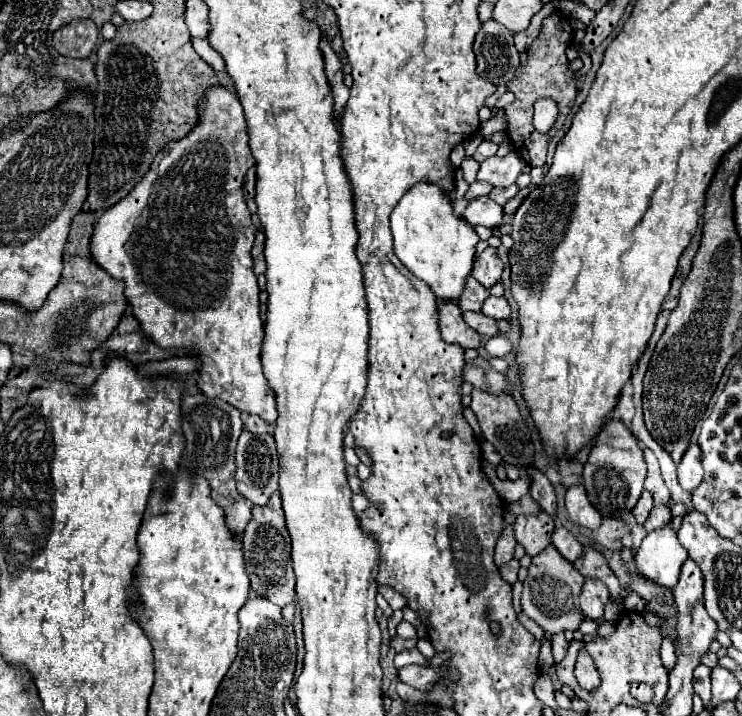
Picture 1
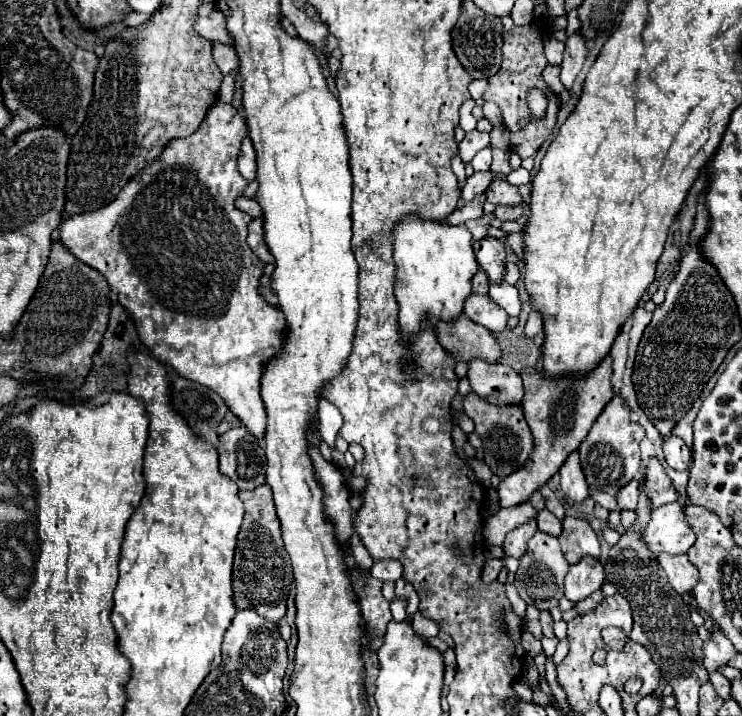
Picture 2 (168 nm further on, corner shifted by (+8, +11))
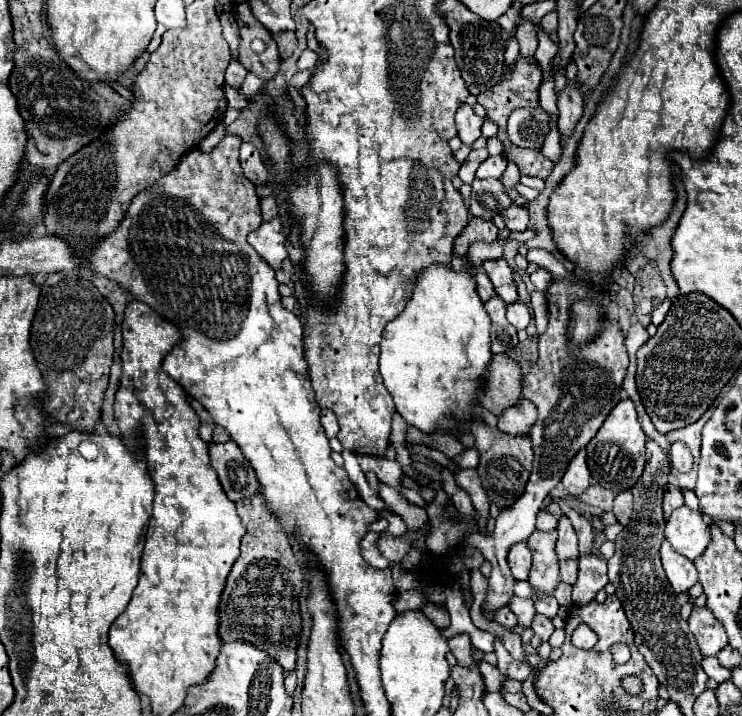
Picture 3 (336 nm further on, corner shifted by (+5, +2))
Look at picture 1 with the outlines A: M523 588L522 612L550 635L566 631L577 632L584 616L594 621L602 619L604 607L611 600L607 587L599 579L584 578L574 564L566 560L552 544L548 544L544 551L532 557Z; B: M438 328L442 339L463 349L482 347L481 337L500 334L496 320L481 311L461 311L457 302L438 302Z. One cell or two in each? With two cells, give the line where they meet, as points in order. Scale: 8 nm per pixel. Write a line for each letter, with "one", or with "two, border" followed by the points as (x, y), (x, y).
A: two, border (585, 578), (578, 596), (579, 607), (584, 615)
B: two, border (463, 312), (463, 320), (481, 335)

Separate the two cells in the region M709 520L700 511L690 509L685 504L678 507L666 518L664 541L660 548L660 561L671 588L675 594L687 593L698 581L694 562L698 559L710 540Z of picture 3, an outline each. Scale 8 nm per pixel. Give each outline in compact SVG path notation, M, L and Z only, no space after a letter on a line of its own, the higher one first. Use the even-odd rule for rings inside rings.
M683 504L666 518L664 540L681 556L695 562L709 543L709 525L708 518L700 511Z
M666 540L660 548L660 561L666 573L666 579L675 594L687 593L699 581L694 561L674 551Z

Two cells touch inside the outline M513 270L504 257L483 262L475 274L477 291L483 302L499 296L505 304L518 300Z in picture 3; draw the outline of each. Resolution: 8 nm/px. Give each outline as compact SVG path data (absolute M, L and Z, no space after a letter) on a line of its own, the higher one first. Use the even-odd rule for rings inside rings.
M504 257L483 262L481 270L488 275L496 291L505 304L514 303L518 300L518 291L513 276L513 270Z
M477 269L475 278L477 282L477 291L479 292L479 297L481 297L483 302L488 302L489 299L496 297L496 291L493 284L485 272L481 269Z

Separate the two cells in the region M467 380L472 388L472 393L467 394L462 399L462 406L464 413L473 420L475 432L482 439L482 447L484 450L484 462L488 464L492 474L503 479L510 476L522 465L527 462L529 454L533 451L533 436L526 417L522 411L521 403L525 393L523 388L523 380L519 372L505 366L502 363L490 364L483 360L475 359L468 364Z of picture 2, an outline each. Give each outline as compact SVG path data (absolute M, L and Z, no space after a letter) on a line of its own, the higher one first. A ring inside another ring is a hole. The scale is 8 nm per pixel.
M479 359L472 360L467 365L467 380L469 380L473 392L477 396L481 396L482 400L497 407L521 405L525 390L519 372L502 363L490 364Z
M472 391L462 399L462 406L464 413L473 420L475 432L482 439L484 462L488 464L492 474L503 479L522 468L533 451L533 436L521 405L493 406Z

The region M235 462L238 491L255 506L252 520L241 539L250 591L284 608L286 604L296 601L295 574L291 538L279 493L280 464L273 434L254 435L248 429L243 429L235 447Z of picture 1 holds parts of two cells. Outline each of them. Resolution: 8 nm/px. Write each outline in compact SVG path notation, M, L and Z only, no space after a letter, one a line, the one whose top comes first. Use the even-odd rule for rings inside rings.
M243 429L235 447L235 478L238 491L250 500L255 507L263 507L274 492L279 492L280 464L274 436L267 434L254 435Z
M274 492L268 503L263 507L254 507L252 514L252 520L241 539L250 591L284 608L286 604L296 601L296 592L291 558L291 538L286 528L280 493Z

